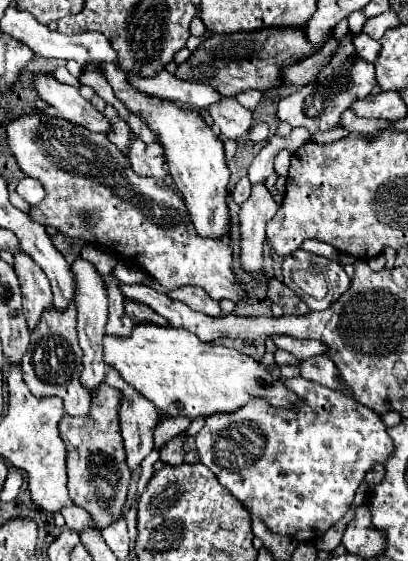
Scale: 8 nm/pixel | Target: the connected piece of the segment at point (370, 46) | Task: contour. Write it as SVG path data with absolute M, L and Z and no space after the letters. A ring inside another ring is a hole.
M359 35L359 37L355 39L355 47L357 47L359 55L361 55L365 61L369 61L369 63L373 63L377 51L381 51L381 43L379 43L379 41L373 41L371 37L365 37L365 35Z

